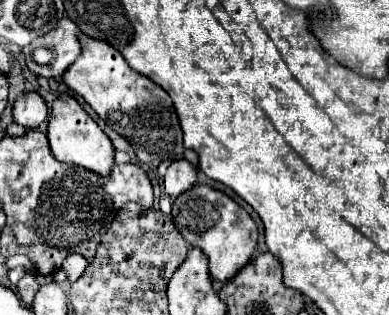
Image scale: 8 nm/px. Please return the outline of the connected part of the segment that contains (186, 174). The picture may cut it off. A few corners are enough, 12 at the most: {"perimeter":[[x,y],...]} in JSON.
{"perimeter":[[186,159],[164,175],[164,193],[178,197],[196,183],[198,169]]}

